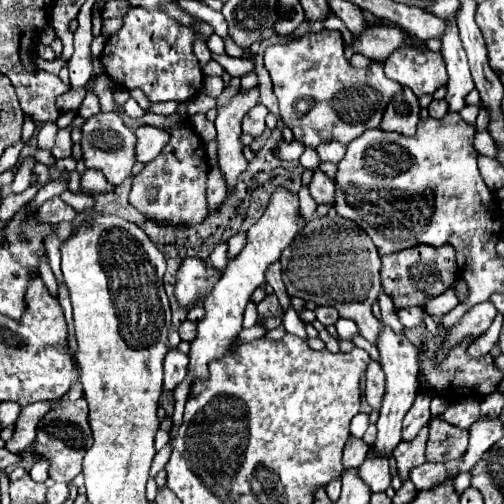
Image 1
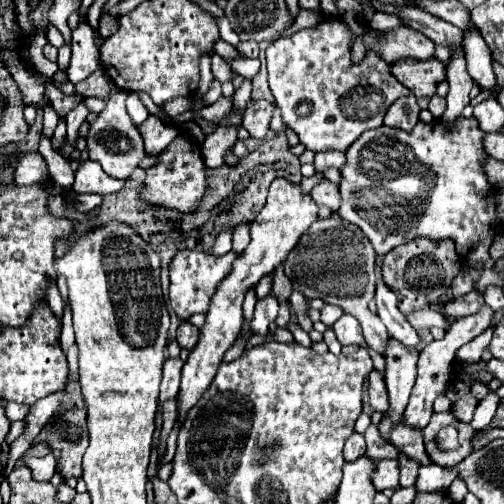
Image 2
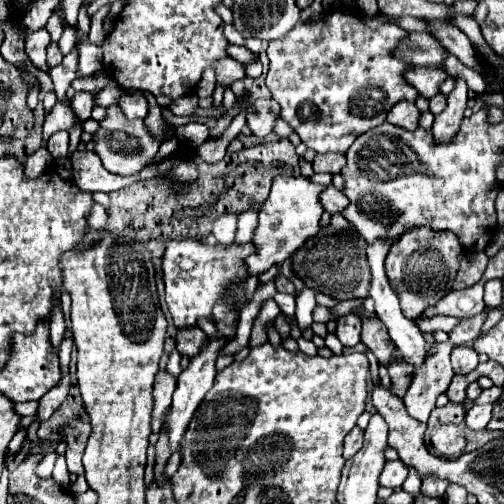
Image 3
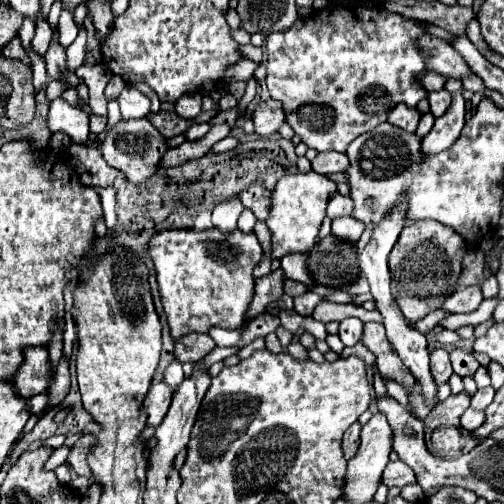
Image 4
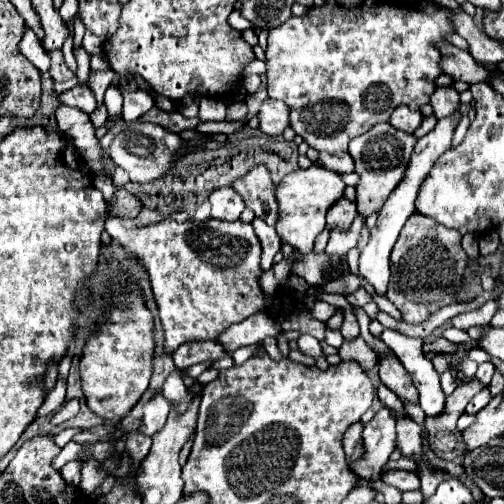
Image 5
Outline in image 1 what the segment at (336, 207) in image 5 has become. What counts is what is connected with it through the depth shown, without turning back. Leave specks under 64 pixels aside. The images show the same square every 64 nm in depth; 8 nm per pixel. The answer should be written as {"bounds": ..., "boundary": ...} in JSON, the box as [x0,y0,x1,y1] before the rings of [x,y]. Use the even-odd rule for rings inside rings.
{"bounds":[310,168,334,204],"boundary":[[[320,168],[312,170],[310,194],[318,204],[332,204],[334,202],[334,180],[330,180]]]}

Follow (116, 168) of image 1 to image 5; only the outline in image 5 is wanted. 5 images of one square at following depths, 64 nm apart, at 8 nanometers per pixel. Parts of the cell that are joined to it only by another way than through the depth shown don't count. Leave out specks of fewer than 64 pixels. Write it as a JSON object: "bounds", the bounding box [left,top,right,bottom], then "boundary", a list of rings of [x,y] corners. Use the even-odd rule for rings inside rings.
{"bounds":[108,122,184,182],"boundary":[[[132,122],[128,128],[118,132],[108,148],[108,156],[114,160],[116,166],[124,168],[130,174],[132,182],[154,182],[162,178],[170,166],[176,162],[176,152],[184,146],[178,134],[164,130],[152,122]]]}

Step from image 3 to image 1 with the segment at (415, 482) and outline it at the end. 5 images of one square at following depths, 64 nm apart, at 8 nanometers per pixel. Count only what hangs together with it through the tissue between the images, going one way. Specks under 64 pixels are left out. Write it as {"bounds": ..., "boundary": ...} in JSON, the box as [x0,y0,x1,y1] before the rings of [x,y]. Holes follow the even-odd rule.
{"bounds":[392,416,434,480],"boundary":[[[430,416],[430,420],[422,426],[422,430],[418,432],[418,436],[416,436],[414,440],[410,440],[410,442],[400,442],[400,444],[396,446],[396,450],[392,452],[392,456],[394,456],[396,462],[398,462],[398,472],[400,472],[400,478],[402,478],[402,480],[408,478],[410,468],[420,466],[420,464],[426,462],[426,458],[424,458],[424,450],[426,450],[428,426],[430,426],[432,418],[434,418],[434,416]]]}

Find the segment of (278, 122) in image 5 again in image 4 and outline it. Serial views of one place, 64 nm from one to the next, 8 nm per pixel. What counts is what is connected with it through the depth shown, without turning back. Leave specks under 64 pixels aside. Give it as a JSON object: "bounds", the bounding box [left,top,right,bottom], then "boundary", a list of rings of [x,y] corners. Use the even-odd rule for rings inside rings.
{"bounds":[252,100,284,136],"boundary":[[[264,100],[252,110],[252,122],[254,122],[254,132],[258,136],[270,136],[276,134],[280,124],[284,122],[284,110],[280,108],[280,102],[276,100]]]}

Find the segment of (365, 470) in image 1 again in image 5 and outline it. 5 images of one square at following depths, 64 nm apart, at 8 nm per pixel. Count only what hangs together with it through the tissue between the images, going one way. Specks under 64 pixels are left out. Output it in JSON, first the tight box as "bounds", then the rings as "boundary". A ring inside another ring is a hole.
{"bounds":[382,468,420,492],"boundary":[[[390,468],[384,470],[382,480],[394,488],[398,488],[400,492],[406,490],[416,490],[420,486],[420,480],[416,480],[416,472],[412,470],[400,470],[400,468]]]}

